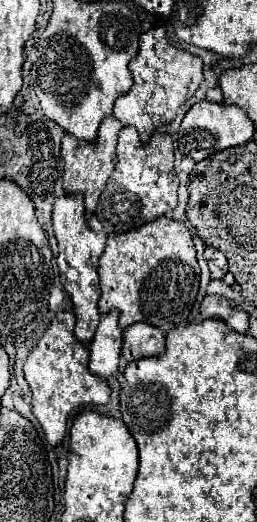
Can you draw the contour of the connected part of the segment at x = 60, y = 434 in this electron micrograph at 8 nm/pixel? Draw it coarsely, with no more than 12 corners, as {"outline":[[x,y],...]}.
{"outline":[[61,311],[23,367],[33,415],[51,447],[67,419],[107,405],[107,381],[87,369],[75,315]]}

